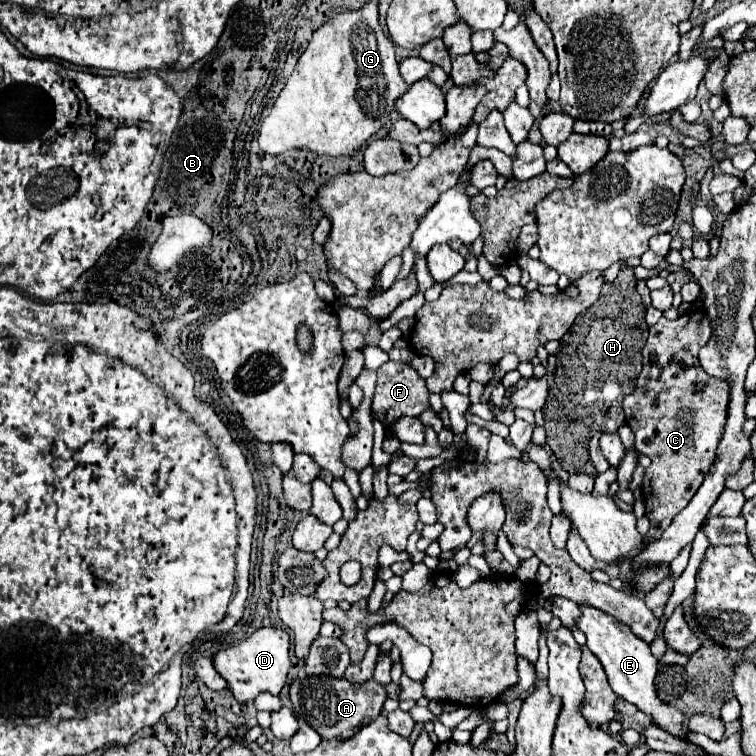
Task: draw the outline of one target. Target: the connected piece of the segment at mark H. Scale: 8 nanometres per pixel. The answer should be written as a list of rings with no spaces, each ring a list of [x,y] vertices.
[[[623,268],[617,276],[615,282],[605,282],[603,284],[603,290],[601,290],[601,296],[597,300],[597,304],[593,304],[589,310],[585,310],[581,316],[577,316],[575,324],[569,328],[569,332],[561,338],[561,350],[557,352],[557,376],[555,376],[555,382],[549,386],[549,396],[547,396],[547,402],[545,402],[545,408],[543,408],[543,414],[545,414],[545,428],[547,428],[547,444],[551,446],[555,458],[559,460],[559,464],[567,470],[567,472],[589,472],[591,476],[595,476],[593,472],[593,464],[591,464],[591,458],[589,458],[589,440],[591,436],[601,430],[601,432],[617,432],[623,424],[625,424],[625,414],[623,414],[623,398],[629,396],[633,390],[635,390],[635,384],[637,384],[637,376],[641,372],[641,350],[645,346],[645,340],[647,340],[647,322],[645,322],[645,306],[641,302],[641,296],[637,294],[635,290],[635,276],[633,276],[633,270],[631,268]]]

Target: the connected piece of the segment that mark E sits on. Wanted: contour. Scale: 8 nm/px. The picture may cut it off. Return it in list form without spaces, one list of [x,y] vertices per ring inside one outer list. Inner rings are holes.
[[[579,604],[579,608],[581,608],[581,616],[575,622],[577,622],[579,630],[587,636],[587,648],[603,664],[613,692],[617,692],[617,696],[621,696],[623,700],[635,704],[639,710],[651,714],[653,720],[665,732],[685,738],[683,714],[677,708],[667,706],[657,698],[657,692],[653,686],[653,678],[657,674],[657,658],[651,654],[649,644],[645,644],[645,640],[641,640],[639,636],[633,636],[633,632],[629,632],[627,624],[613,620],[613,616],[605,616],[605,612],[601,612],[599,608],[593,608],[589,604]]]

